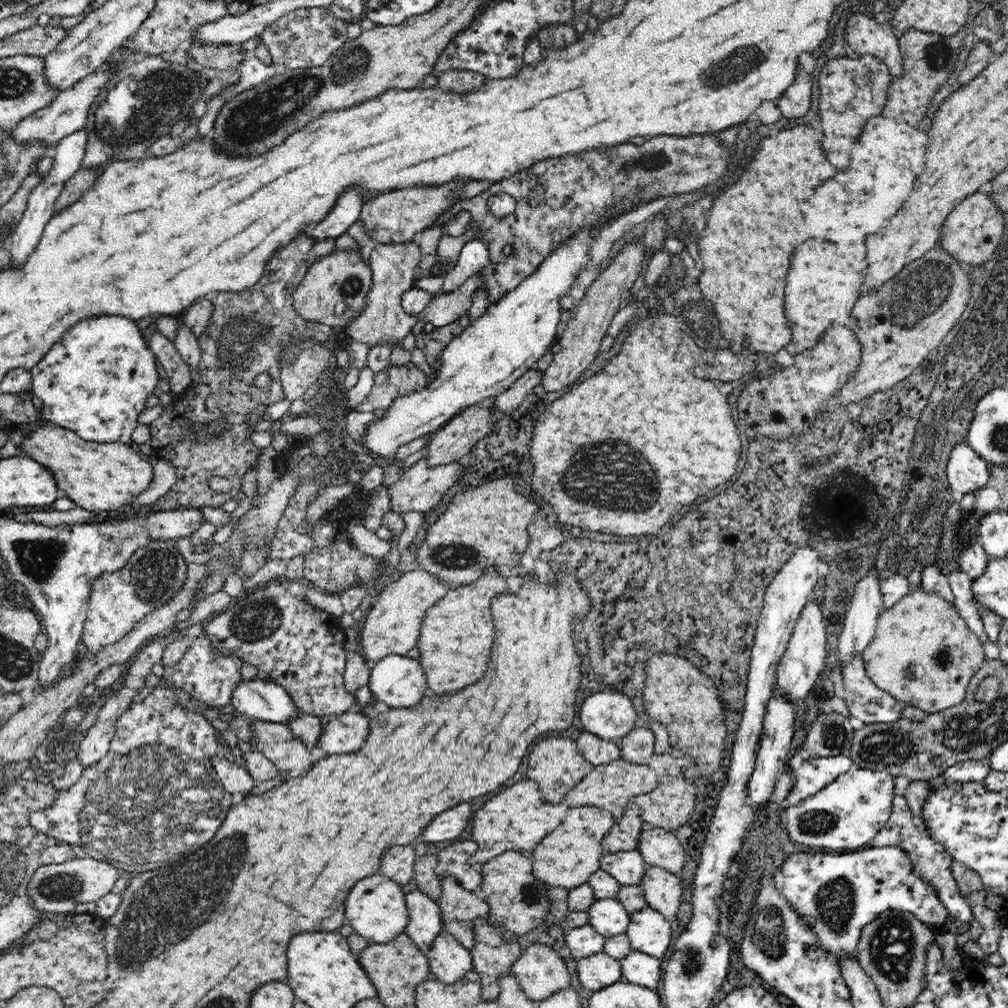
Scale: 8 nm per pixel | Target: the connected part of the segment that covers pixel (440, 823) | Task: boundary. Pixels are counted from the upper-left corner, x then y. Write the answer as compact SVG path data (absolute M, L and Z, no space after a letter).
M470 802L457 804L450 808L448 812L442 812L436 816L428 828L424 828L424 833L420 836L423 844L431 845L434 843L458 839L462 832L466 832L470 826L472 818L472 806Z

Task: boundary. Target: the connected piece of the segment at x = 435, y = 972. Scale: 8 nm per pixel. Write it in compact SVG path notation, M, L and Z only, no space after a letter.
M446 931L436 938L432 948L425 952L428 957L431 978L452 985L464 979L466 972L472 971L472 955Z

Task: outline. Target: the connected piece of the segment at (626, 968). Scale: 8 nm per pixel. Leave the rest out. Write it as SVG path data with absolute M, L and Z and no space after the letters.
M630 950L622 959L622 974L628 983L656 991L663 978L661 959L654 958L644 952Z

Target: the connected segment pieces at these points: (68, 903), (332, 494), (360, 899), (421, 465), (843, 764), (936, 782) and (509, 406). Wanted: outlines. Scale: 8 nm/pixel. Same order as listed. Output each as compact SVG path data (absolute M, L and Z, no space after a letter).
M90 856L74 857L62 864L46 864L37 868L28 884L28 897L32 899L34 907L42 913L74 914L75 905L82 904L82 902L96 902L114 888L119 878L120 870L114 865L103 863Z
M348 482L342 486L326 485L320 488L316 493L316 498L307 506L304 524L298 528L298 533L306 536L308 540L312 539L312 528L320 517L337 504L347 501L354 491L355 486Z
M386 875L370 876L370 878L358 882L346 898L344 914L347 923L370 943L388 944L398 934L404 933L408 922L410 922L410 913L408 913L404 896L401 885Z
M422 457L400 477L393 487L388 488L390 499L392 499L390 511L399 514L399 512L410 512L410 510L420 513L432 510L434 506L442 502L446 492L464 476L464 468L464 465L458 462L430 467L426 458Z
M846 754L818 759L805 759L799 768L793 769L792 773L794 787L786 798L787 806L794 806L802 801L810 799L818 792L821 792L828 784L834 783L838 776L855 768L852 761Z
M986 761L960 762L947 768L941 776L929 781L930 789L936 791L945 785L951 783L972 783L983 782L987 777L991 768L986 765Z
M530 369L522 374L508 390L498 394L488 403L494 407L494 410L510 412L524 400L525 396L533 392L532 388L542 382L543 376L544 371Z

